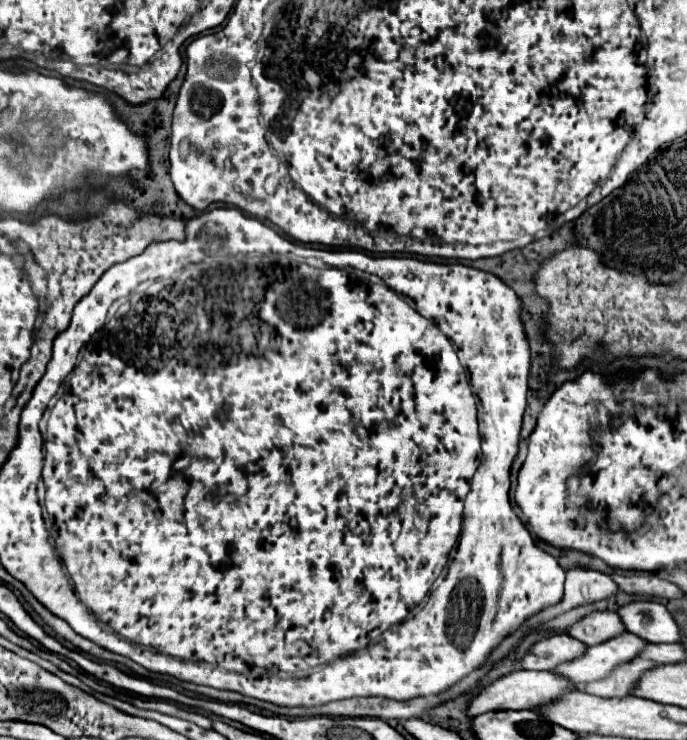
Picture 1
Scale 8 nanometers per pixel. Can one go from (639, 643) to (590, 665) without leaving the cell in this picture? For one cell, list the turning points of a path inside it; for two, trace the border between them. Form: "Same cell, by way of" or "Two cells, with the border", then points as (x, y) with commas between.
Same cell, by way of (600, 667)

